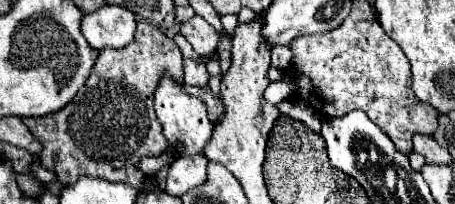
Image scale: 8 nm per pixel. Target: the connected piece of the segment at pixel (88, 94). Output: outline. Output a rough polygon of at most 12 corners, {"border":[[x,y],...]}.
{"border":[[140,20],[78,96],[24,118],[60,186],[144,188],[168,148],[154,92],[182,52]]}

